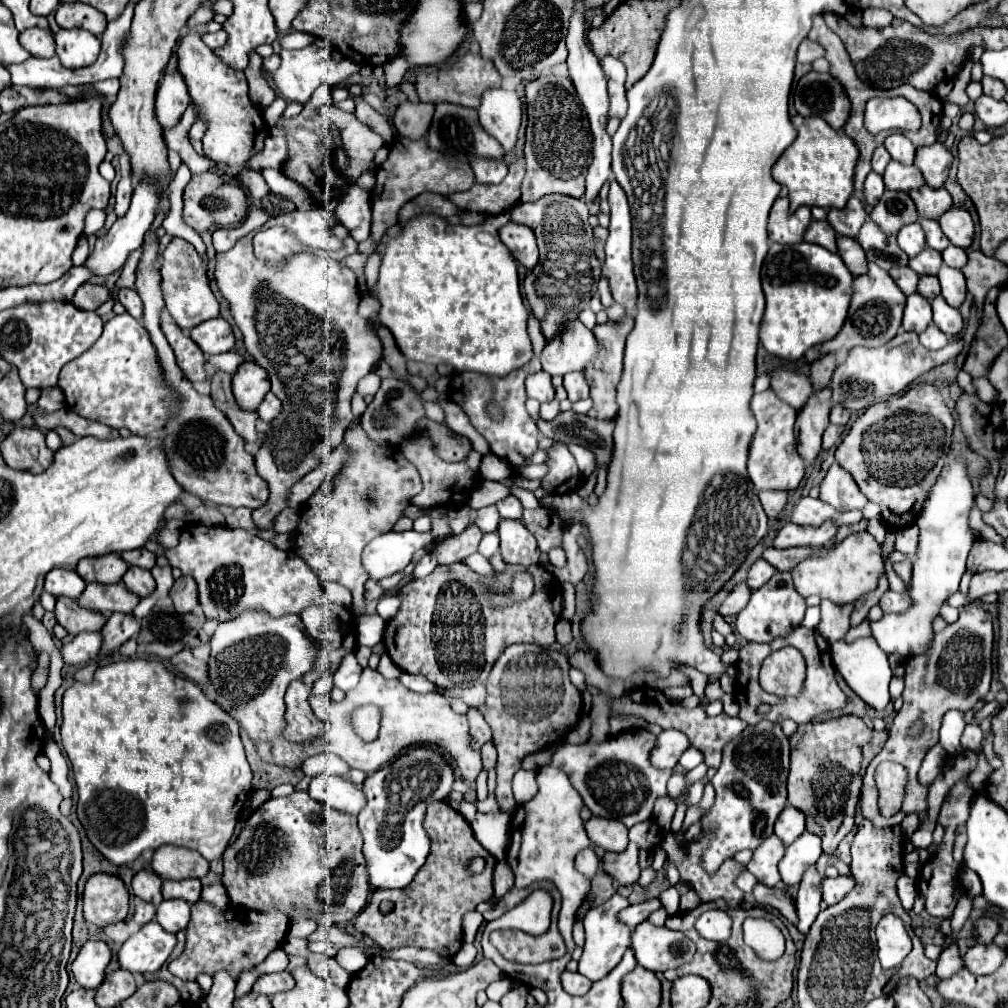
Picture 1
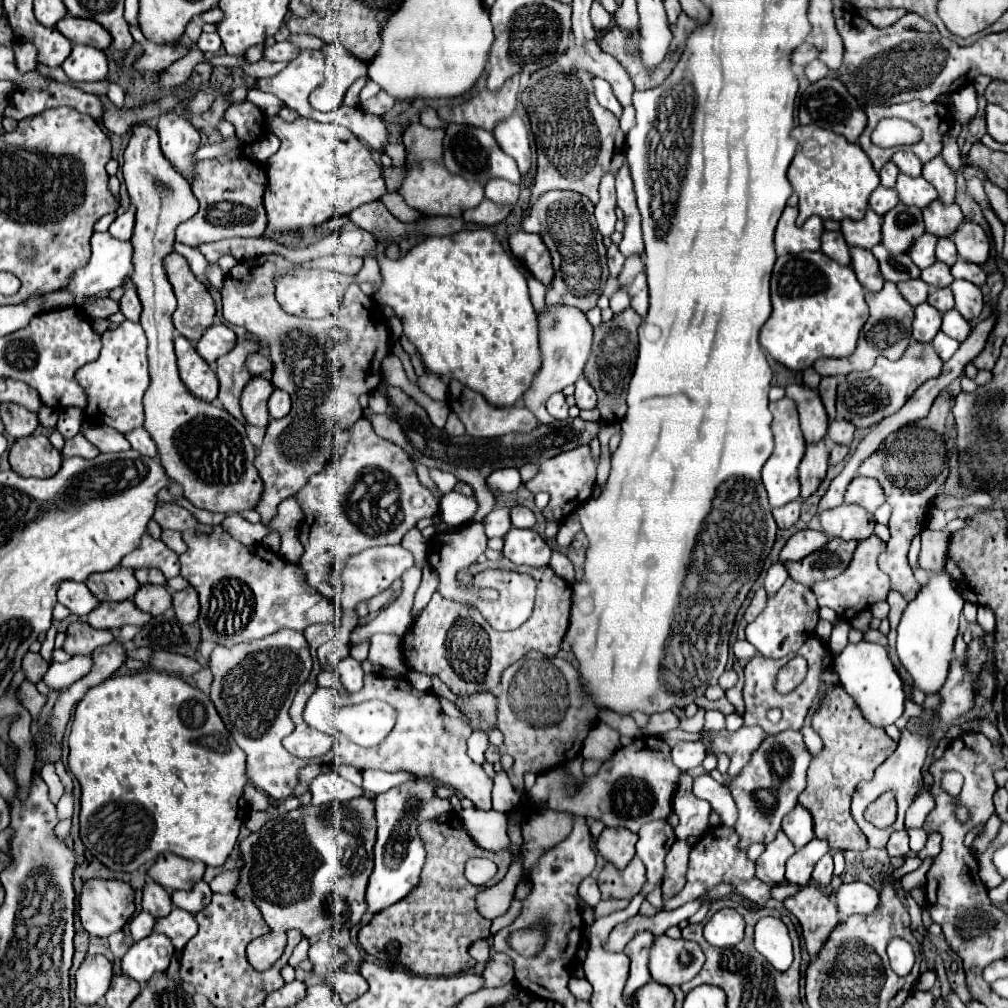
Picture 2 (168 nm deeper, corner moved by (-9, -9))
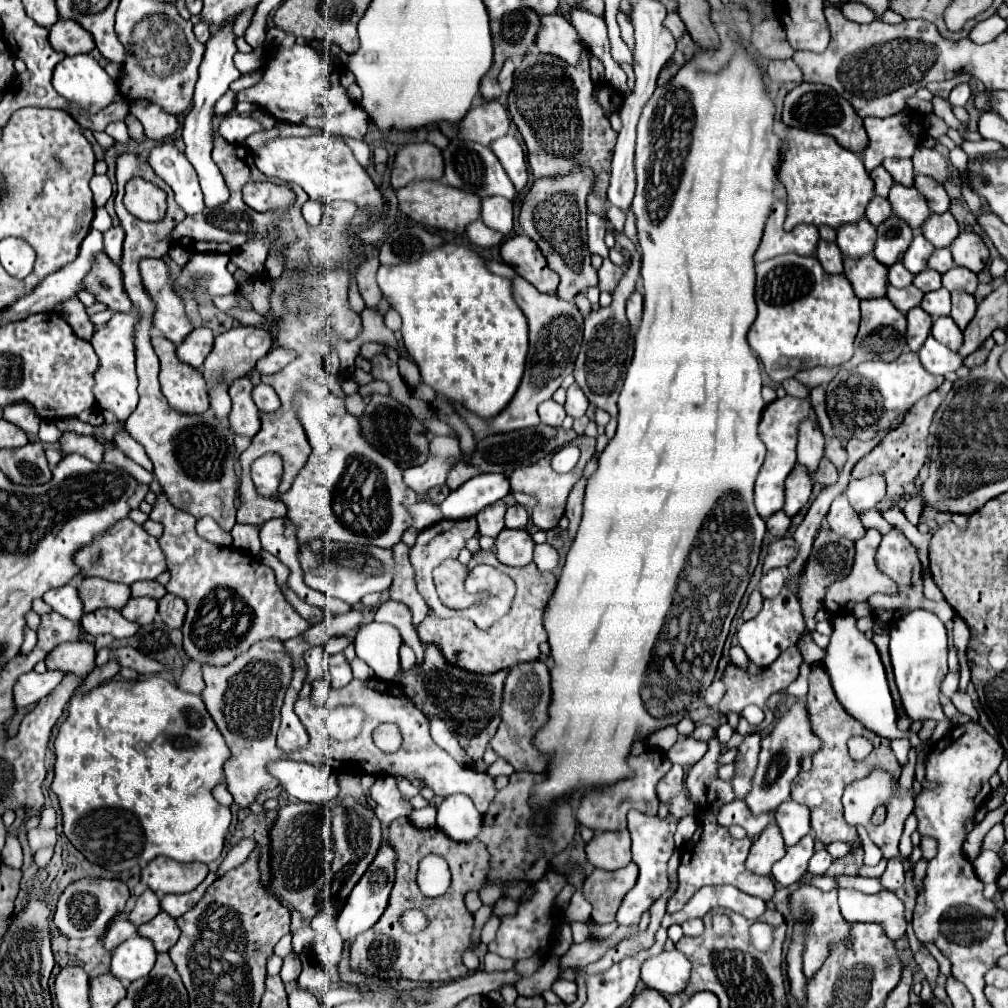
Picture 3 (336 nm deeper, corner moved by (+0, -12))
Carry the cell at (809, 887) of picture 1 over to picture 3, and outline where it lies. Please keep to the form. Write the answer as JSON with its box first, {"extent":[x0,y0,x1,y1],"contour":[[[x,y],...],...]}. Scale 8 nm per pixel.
{"extent":[808,850,832,874],"contour":[[[820,850],[816,852],[812,858],[810,858],[810,866],[808,866],[808,872],[810,874],[824,874],[832,864],[832,856],[826,852],[826,850]]]}

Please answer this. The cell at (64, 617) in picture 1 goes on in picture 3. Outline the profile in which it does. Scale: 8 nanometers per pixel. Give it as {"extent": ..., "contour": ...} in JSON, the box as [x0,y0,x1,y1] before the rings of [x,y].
{"extent":[46,640,96,678],"contour":[[[74,640],[74,642],[62,642],[62,646],[56,646],[46,656],[46,666],[50,670],[74,672],[86,678],[88,672],[94,668],[94,658],[96,658],[94,644],[86,640]]]}

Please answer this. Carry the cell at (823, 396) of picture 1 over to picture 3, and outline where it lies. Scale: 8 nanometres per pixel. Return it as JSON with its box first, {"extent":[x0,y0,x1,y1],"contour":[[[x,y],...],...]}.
{"extent":[784,464,812,516],"contour":[[[796,464],[790,476],[786,478],[784,512],[790,516],[796,516],[798,510],[808,502],[810,494],[812,494],[812,476],[808,474],[806,466]]]}

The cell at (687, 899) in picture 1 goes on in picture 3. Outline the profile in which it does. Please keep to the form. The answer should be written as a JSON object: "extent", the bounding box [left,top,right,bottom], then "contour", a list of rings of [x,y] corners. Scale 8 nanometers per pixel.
{"extent":[682,918,704,936],"contour":[[[694,918],[694,920],[688,920],[682,924],[682,930],[686,936],[698,936],[704,932],[704,924],[700,918]]]}

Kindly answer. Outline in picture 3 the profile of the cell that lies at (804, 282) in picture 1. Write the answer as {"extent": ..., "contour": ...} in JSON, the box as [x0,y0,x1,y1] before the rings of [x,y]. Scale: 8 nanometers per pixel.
{"extent":[748,254,860,382],"contour":[[[786,254],[760,262],[756,304],[758,318],[748,332],[748,344],[774,382],[784,382],[806,366],[842,366],[852,358],[860,300],[842,274],[828,276],[816,258]]]}

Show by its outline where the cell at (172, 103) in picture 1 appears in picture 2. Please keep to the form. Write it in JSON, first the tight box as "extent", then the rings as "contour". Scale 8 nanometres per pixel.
{"extent":[157,113,199,179],"contour":[[[167,113],[159,117],[157,125],[161,137],[161,151],[173,163],[173,167],[187,179],[195,179],[195,151],[199,149],[199,133],[187,117]]]}

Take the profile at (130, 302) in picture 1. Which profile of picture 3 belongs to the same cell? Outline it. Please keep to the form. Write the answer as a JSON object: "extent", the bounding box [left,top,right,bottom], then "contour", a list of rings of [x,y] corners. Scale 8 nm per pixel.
{"extent":[86,254,132,312],"contour":[[[98,254],[98,262],[94,262],[94,270],[90,270],[86,280],[86,290],[94,294],[94,298],[106,304],[112,312],[130,312],[132,302],[124,292],[122,272],[106,254]]]}

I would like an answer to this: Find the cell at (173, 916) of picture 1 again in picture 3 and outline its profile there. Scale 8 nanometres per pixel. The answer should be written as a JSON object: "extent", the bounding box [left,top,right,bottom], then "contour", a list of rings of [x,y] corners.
{"extent":[138,912,180,952],"contour":[[[160,912],[148,924],[138,926],[138,934],[144,938],[150,938],[154,942],[156,952],[168,952],[178,942],[180,928],[170,914]]]}

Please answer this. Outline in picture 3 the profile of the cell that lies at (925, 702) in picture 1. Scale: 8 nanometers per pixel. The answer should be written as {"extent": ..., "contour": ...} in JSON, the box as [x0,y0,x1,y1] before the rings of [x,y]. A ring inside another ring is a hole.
{"extent":[842,768,914,860],"contour":[[[878,768],[872,774],[868,774],[866,778],[856,780],[850,786],[846,786],[844,796],[842,796],[842,804],[844,804],[844,818],[846,818],[846,822],[850,826],[864,826],[866,832],[868,832],[868,838],[876,846],[882,848],[886,860],[898,854],[898,840],[900,840],[902,830],[904,830],[904,820],[912,814],[912,808],[914,808],[914,792],[912,790],[904,792],[902,786],[900,786],[900,780],[896,780],[890,772]],[[880,804],[886,806],[886,820],[884,820],[884,824],[874,826],[870,822],[870,817]]]}

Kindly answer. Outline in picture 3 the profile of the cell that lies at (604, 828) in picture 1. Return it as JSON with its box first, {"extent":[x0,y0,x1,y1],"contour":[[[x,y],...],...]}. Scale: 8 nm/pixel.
{"extent":[586,832,630,870],"contour":[[[598,832],[586,844],[590,864],[602,870],[618,870],[630,862],[630,834],[624,832]]]}

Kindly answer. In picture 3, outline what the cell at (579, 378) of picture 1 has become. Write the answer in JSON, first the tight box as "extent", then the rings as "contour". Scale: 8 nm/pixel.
{"extent":[564,384,588,418],"contour":[[[572,384],[568,388],[568,398],[566,398],[564,408],[566,408],[566,414],[572,416],[572,418],[580,418],[580,416],[586,414],[586,410],[588,410],[588,398],[584,396],[584,392],[580,390],[578,384]]]}

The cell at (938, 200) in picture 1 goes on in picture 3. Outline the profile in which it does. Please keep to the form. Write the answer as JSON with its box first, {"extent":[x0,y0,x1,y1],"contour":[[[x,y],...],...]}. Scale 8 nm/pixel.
{"extent":[920,212,960,248],"contour":[[[950,212],[930,214],[920,226],[922,236],[932,242],[936,248],[948,248],[950,242],[960,234],[960,228]]]}

